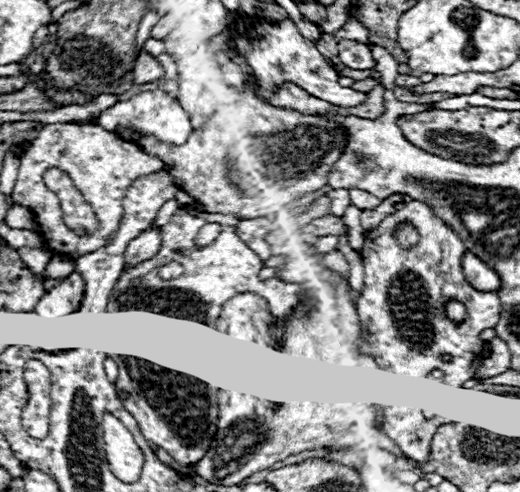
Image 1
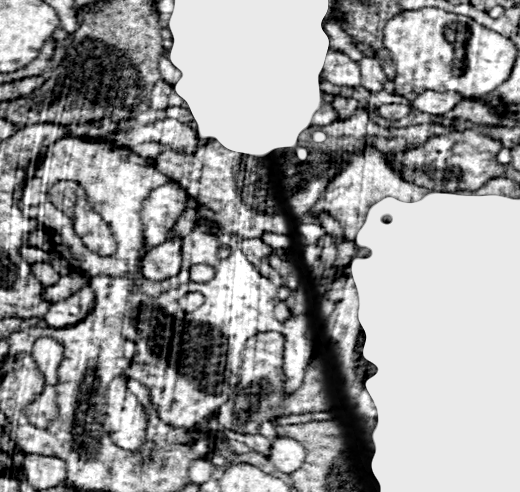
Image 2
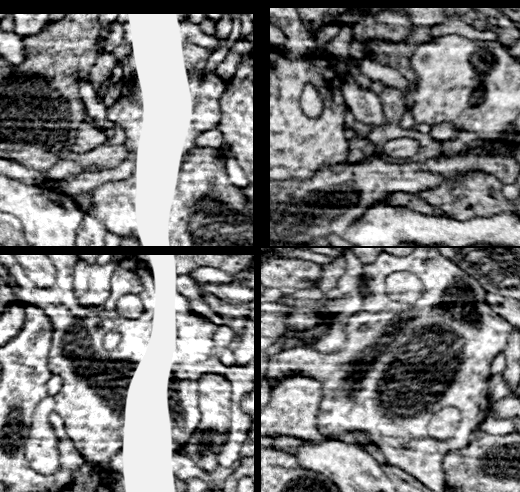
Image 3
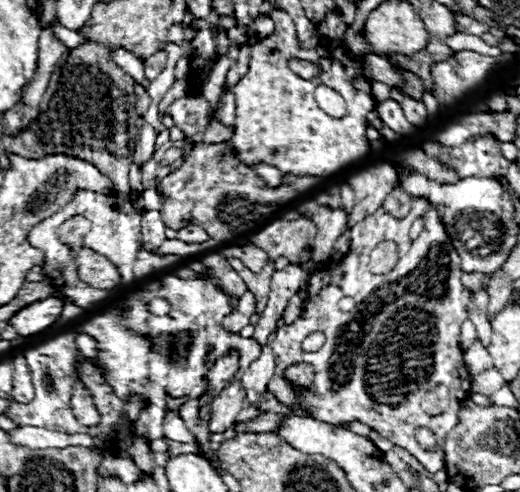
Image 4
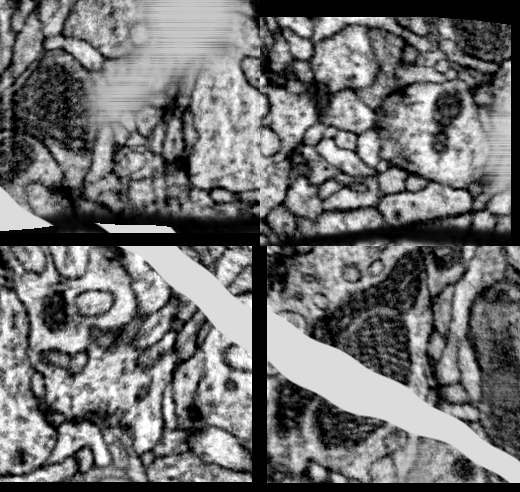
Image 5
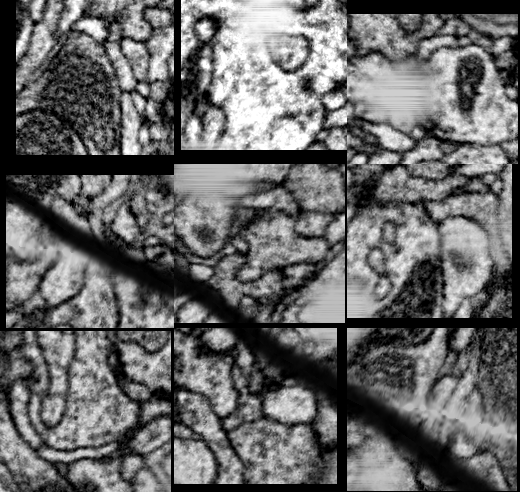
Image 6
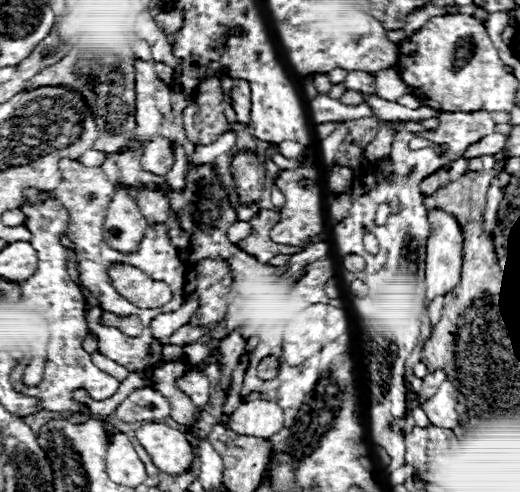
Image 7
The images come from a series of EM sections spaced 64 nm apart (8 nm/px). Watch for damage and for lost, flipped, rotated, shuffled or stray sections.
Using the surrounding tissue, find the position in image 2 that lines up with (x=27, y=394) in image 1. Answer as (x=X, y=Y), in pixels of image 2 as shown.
(x=32, y=379)

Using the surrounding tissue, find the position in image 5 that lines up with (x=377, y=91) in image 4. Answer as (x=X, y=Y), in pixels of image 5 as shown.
(x=315, y=123)

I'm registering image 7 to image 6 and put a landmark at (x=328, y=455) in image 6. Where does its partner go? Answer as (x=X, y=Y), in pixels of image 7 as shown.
(x=298, y=471)

